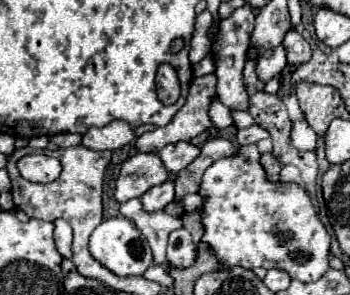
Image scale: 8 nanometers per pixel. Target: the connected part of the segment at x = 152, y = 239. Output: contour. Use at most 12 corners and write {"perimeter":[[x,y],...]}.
{"perimeter":[[138,198],[120,204],[146,236],[154,254],[152,264],[166,264],[168,234],[182,218],[144,212]]}

